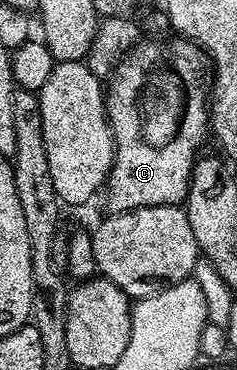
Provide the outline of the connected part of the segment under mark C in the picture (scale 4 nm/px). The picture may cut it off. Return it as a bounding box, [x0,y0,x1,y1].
[107,140,195,214]

